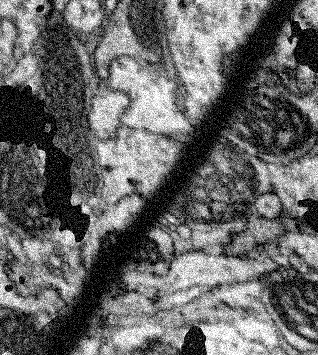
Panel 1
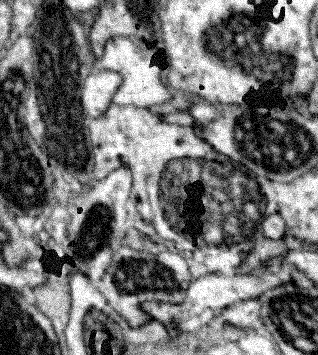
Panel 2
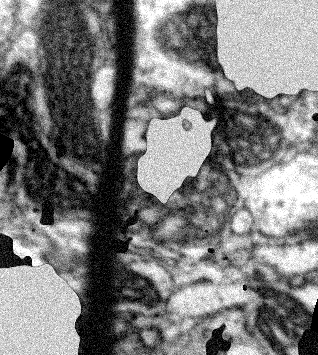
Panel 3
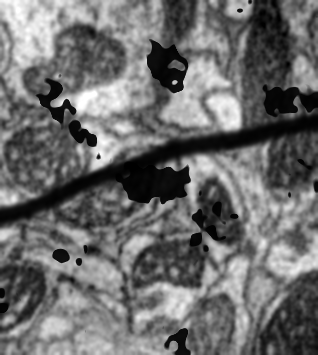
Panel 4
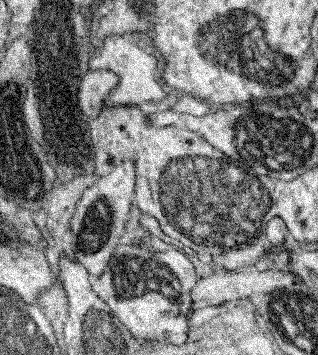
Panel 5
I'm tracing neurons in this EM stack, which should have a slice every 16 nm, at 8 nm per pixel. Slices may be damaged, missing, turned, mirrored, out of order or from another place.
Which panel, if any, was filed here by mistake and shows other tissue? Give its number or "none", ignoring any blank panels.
none

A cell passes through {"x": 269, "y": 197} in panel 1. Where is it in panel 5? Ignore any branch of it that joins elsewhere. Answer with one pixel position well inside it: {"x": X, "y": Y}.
{"x": 276, "y": 231}

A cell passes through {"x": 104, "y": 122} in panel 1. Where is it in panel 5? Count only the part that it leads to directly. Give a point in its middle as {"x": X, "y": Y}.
{"x": 94, "y": 89}

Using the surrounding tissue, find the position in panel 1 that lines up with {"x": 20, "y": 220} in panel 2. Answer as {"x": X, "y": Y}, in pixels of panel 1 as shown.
{"x": 27, "y": 241}

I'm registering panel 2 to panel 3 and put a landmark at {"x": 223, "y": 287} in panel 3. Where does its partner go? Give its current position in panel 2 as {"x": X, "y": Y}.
{"x": 236, "y": 278}

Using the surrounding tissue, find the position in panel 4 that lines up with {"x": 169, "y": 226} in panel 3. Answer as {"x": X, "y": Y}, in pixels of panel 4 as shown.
{"x": 100, "y": 208}

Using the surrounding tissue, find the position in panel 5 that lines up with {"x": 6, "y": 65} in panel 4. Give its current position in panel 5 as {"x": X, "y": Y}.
{"x": 314, "y": 52}

